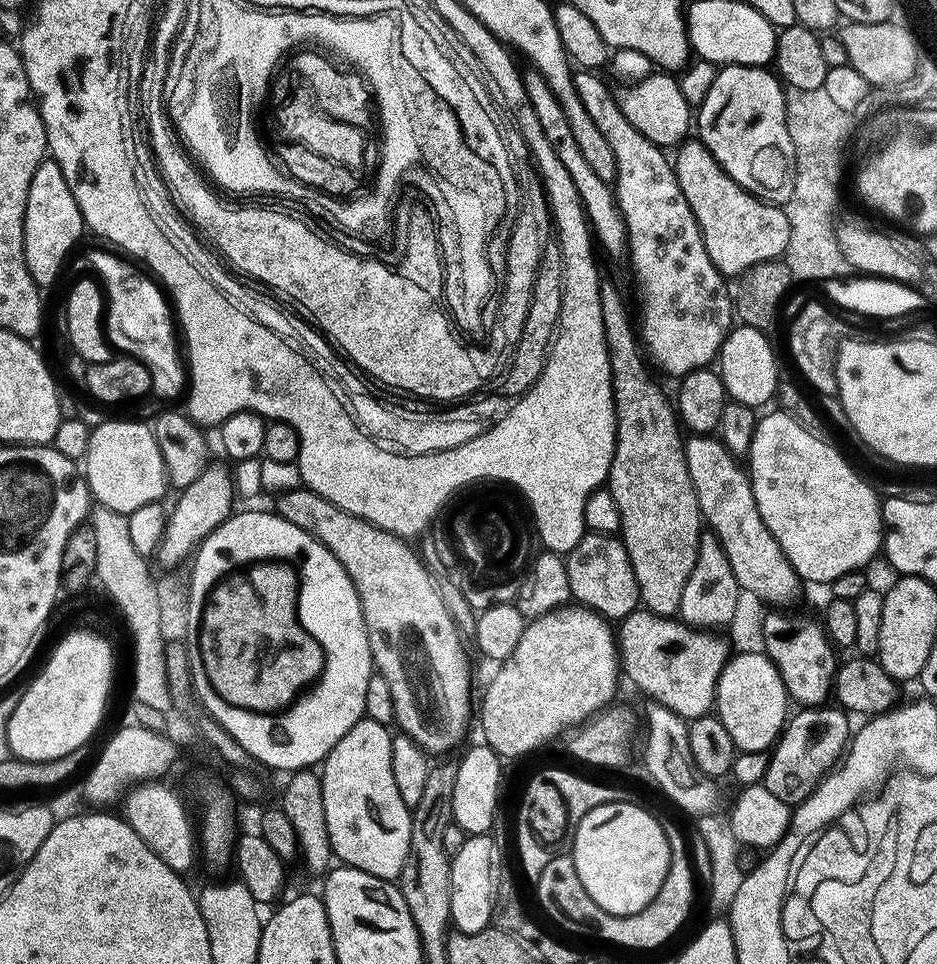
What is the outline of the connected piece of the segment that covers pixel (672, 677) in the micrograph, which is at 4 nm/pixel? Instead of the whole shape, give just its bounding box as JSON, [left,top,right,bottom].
[617,610,718,722]

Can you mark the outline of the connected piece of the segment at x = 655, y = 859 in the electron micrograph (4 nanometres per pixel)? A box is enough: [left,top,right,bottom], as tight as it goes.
[574,802,672,916]

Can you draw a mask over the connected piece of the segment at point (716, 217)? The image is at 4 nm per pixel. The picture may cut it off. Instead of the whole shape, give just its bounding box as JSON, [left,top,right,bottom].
[674,138,791,278]

